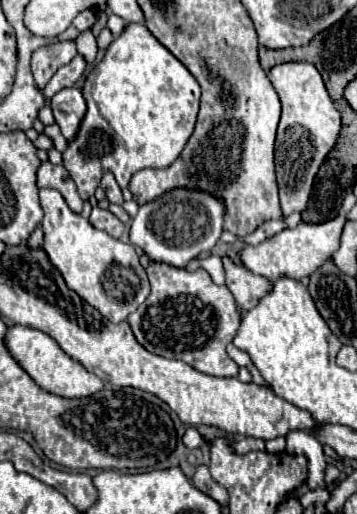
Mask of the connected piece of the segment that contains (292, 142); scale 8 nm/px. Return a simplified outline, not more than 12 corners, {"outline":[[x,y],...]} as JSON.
{"outline":[[311,62],[267,76],[283,104],[275,170],[283,216],[305,210],[341,116]]}

